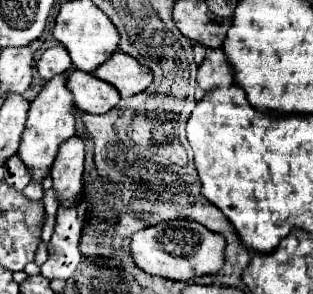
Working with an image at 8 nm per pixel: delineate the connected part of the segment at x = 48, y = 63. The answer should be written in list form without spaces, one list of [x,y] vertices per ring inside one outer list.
[[[56,45],[56,47],[46,49],[44,55],[40,57],[38,65],[36,65],[38,75],[40,75],[44,81],[50,81],[54,75],[60,75],[60,73],[70,71],[70,67],[72,67],[70,55],[68,55],[68,51],[66,51],[62,45]]]

